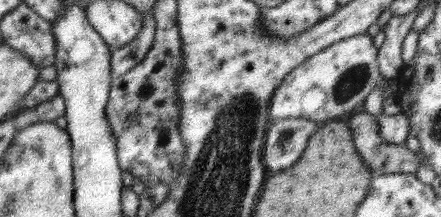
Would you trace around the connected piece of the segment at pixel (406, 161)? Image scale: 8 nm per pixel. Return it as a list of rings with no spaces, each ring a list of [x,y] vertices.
[[[363,111],[353,113],[348,124],[353,134],[353,143],[363,163],[375,175],[387,173],[414,173],[421,159],[404,143],[386,142],[379,133],[377,121]]]

